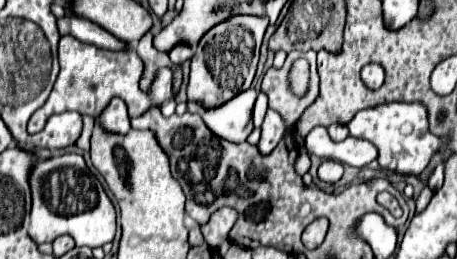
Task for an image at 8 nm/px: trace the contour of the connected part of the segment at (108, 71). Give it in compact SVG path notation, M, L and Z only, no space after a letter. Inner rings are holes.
M64 35L60 39L58 47L58 59L60 59L60 73L54 83L54 89L46 101L46 105L36 111L28 123L28 131L36 133L44 127L46 119L54 113L64 113L64 111L78 111L86 115L100 115L102 109L110 103L112 97L120 97L128 105L130 117L138 117L144 111L148 111L152 105L162 105L172 97L172 71L170 69L160 69L156 75L156 81L152 85L152 93L144 93L138 85L144 65L134 49L130 51L108 51L108 49L98 49L96 45L88 45L82 41L76 41L74 37Z

